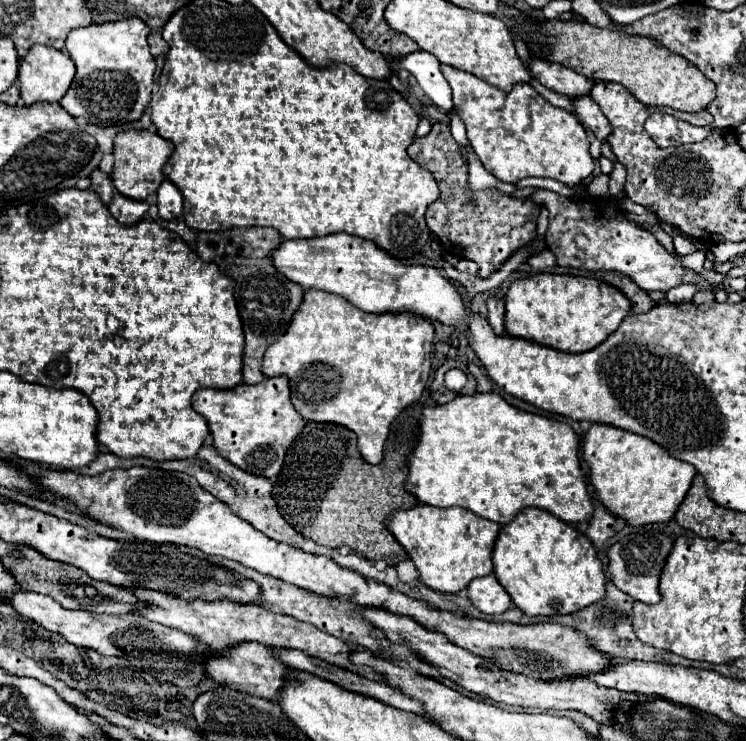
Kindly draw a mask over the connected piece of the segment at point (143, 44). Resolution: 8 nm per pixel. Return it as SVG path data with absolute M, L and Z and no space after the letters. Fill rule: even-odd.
M140 18L72 30L66 38L66 50L76 64L76 76L60 104L86 124L120 126L136 122L150 104L154 90L156 64L148 50L148 32L150 28Z

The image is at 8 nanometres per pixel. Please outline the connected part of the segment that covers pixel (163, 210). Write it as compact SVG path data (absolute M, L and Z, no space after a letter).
M168 180L158 188L158 214L162 220L176 220L182 214L182 196Z

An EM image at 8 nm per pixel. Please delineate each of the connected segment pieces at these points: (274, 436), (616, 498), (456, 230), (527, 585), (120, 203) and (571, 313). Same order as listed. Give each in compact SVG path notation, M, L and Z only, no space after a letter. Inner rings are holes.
M284 376L266 378L254 386L238 384L232 390L202 388L192 396L192 408L206 418L212 444L222 458L228 458L244 472L264 478L274 478L280 472L288 446L306 426L304 418L292 408L288 378Z
M592 424L588 434L584 436L582 444L582 460L586 462L590 470L590 484L594 486L594 492L602 506L612 512L618 518L624 518L630 526L644 526L644 524L658 524L658 522L670 522L674 518L674 512L678 510L678 504L684 500L692 478L696 470L692 464L684 464L682 460L672 458L664 448L660 448L656 442L636 436L632 432L624 432L620 428L606 428L604 424Z
M436 122L428 136L414 138L408 146L408 156L426 168L436 178L440 188L440 198L432 202L426 212L428 228L436 234L446 252L458 258L474 260L480 268L478 278L488 278L518 248L536 238L540 206L532 198L514 198L496 188L472 190L468 186L468 162L452 138L448 122Z
M524 508L516 514L512 522L500 528L498 538L492 550L494 560L494 574L504 590L510 594L512 602L526 614L526 616L554 616L554 614L572 614L590 606L604 598L604 570L602 562L596 556L592 542L580 534L574 526L564 524L556 516L548 516L546 510L540 508Z
M114 196L112 204L108 206L108 210L112 212L112 216L116 216L116 220L120 220L120 224L136 224L136 220L142 220L146 210L148 210L148 202L138 202L138 200L128 200L126 196Z
M536 274L512 282L506 294L506 332L554 350L580 354L602 344L630 312L630 300L604 282L566 274Z

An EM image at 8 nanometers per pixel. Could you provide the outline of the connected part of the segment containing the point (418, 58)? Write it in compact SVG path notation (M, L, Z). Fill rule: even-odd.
M418 50L406 58L402 58L400 66L410 72L412 76L416 76L420 88L426 92L426 96L442 110L446 110L448 114L454 116L454 108L452 108L452 96L450 96L450 86L444 80L442 72L440 72L440 62L430 56L424 50Z

